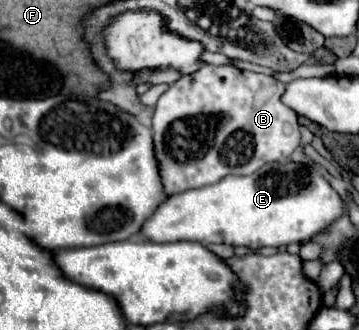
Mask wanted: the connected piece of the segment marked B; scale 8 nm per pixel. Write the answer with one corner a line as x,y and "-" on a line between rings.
212,64
170,84
152,118
166,194
210,186
228,174
252,174
266,162
290,158
300,146
300,124
298,114
280,100
284,92
286,84
274,76

